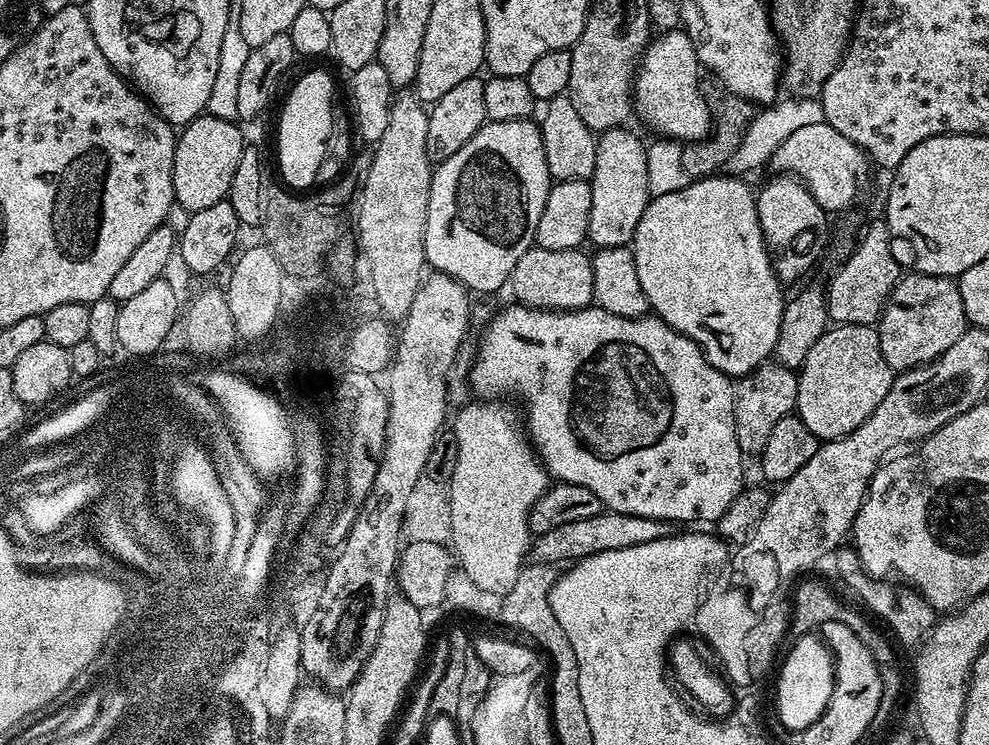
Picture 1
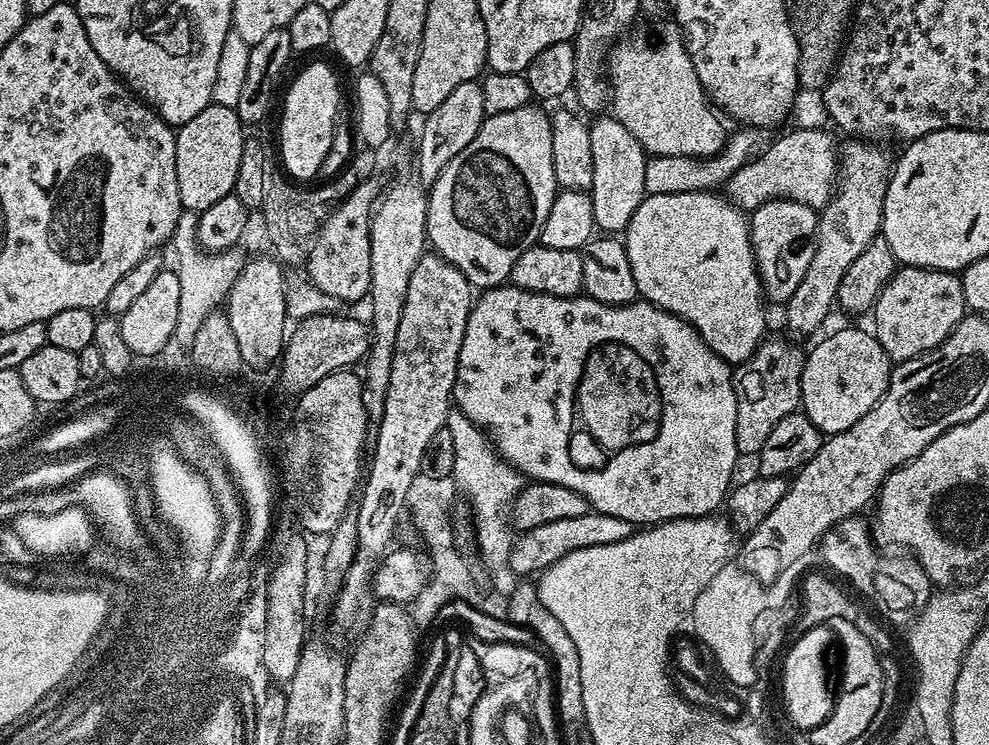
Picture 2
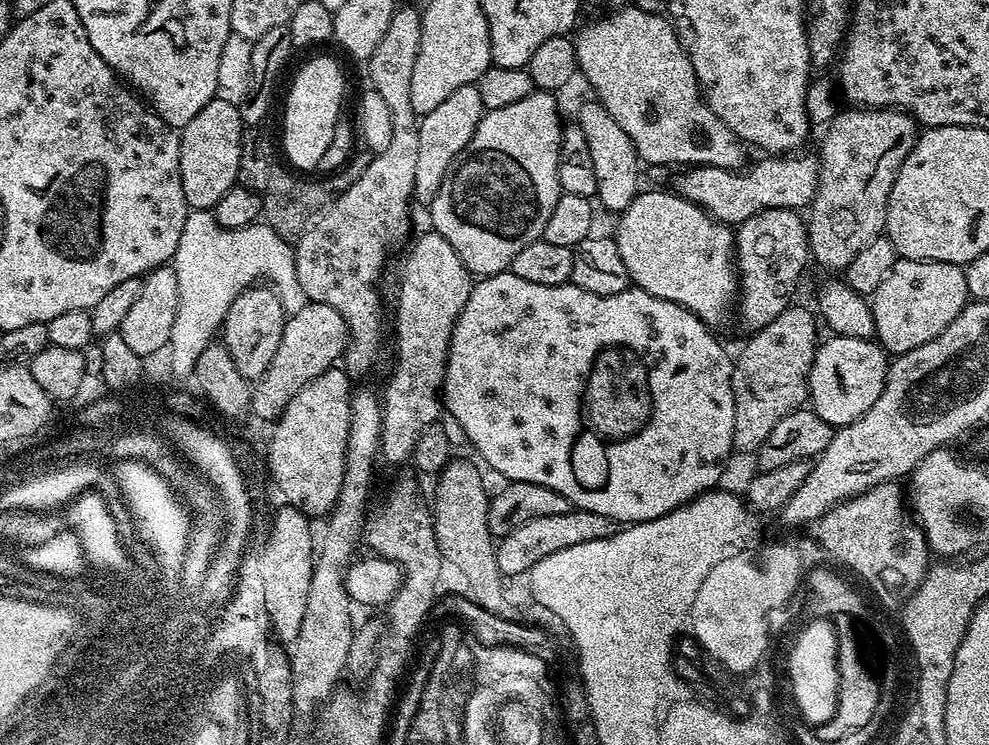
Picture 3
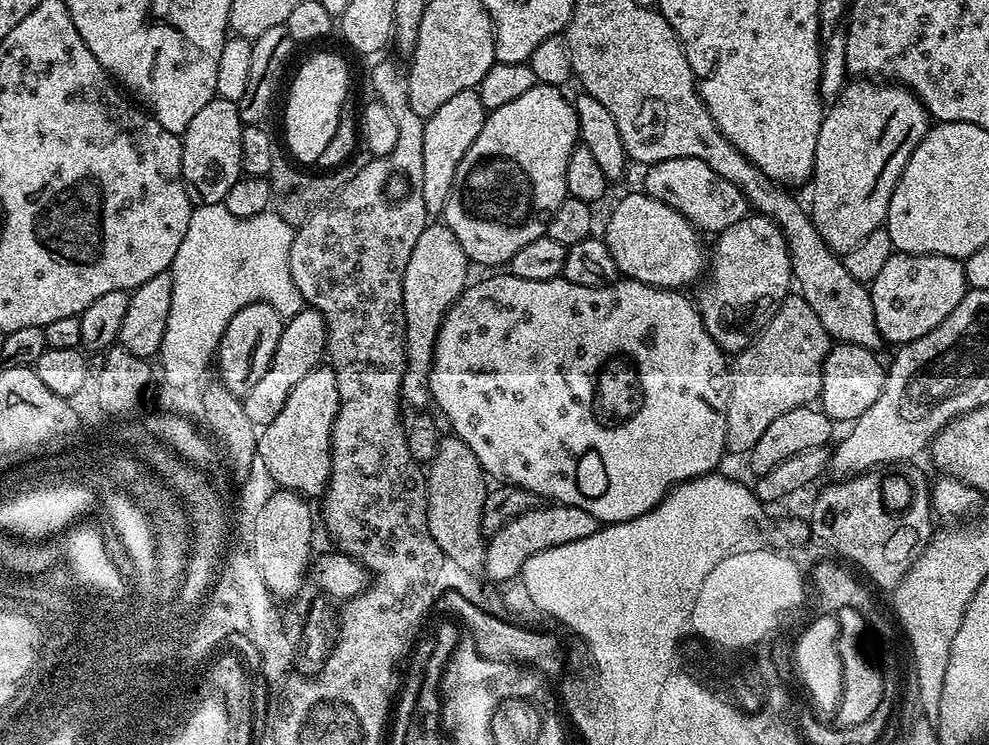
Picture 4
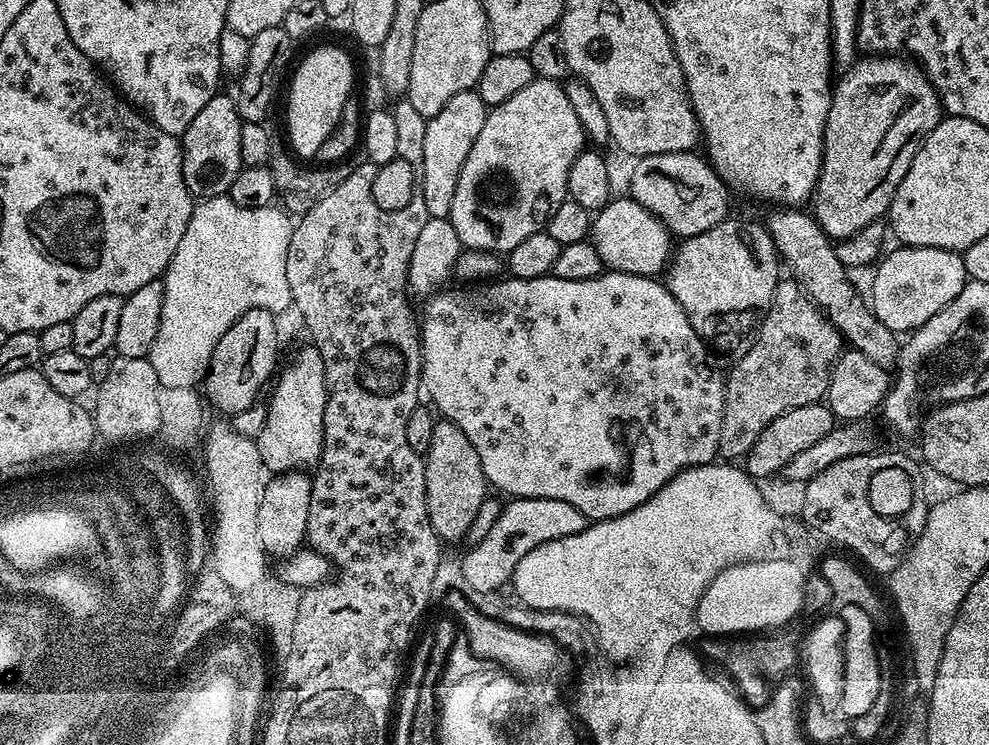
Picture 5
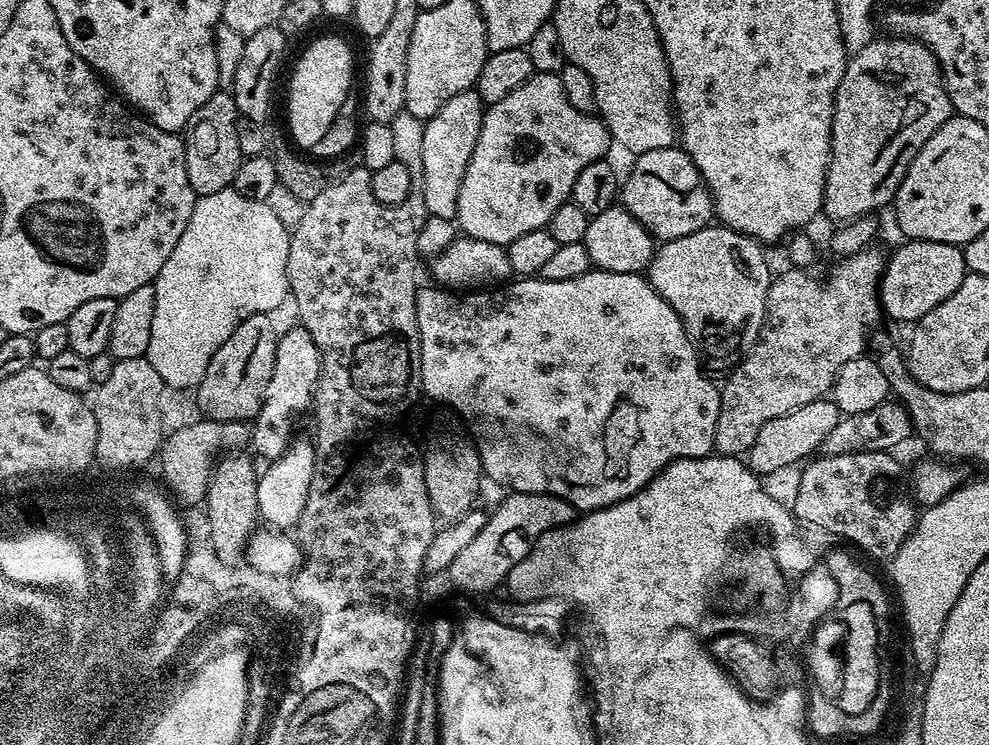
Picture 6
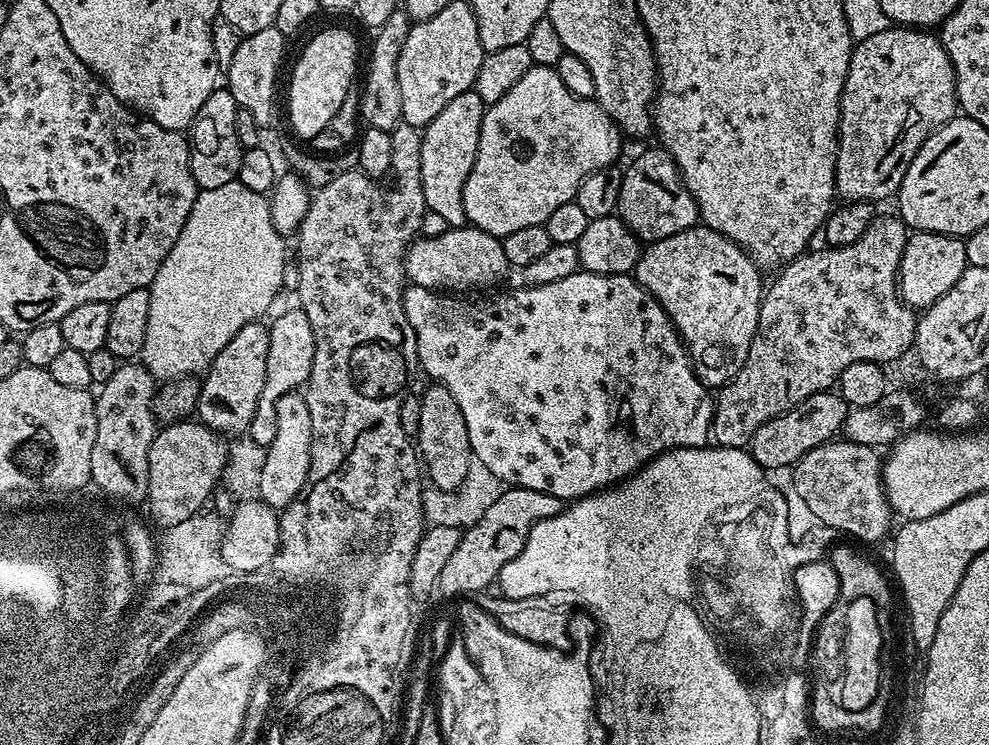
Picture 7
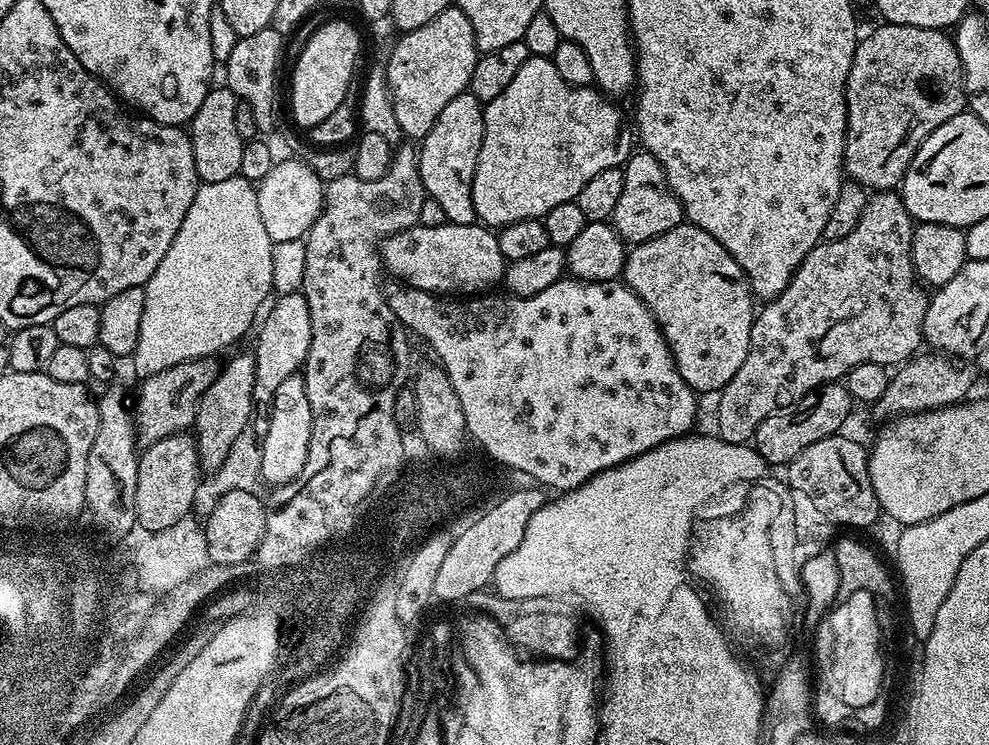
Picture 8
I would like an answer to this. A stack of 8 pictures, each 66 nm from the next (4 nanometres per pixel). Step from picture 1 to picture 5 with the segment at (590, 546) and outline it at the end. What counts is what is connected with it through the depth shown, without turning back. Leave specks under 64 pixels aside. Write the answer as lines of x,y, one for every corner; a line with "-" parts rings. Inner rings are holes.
512,498
507,503
501,507
498,522
490,526
486,538
475,541
460,564
460,572
464,575
468,588
480,591
498,589
498,586
511,581
518,562
522,562
530,550
539,544
554,542
554,538
578,534
579,531
586,530
590,523
582,510
577,510
575,506
570,506
570,502
562,502
558,498

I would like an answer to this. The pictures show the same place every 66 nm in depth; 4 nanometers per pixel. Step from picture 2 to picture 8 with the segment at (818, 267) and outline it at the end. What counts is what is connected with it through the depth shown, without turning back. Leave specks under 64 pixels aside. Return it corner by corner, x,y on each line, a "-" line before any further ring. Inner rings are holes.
887,22
881,25
857,43
846,86
848,137
844,147
844,171
847,179
869,190
895,189
924,139
938,130
942,122
950,122
950,118
966,108
964,72
960,68
956,41
947,31

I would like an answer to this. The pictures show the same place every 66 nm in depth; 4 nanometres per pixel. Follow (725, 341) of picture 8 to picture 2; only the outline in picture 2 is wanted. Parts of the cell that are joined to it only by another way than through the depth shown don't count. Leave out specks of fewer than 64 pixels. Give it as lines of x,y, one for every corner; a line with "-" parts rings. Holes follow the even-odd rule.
771,200
758,206
750,214
750,231
752,233
752,251
756,253
756,270
760,273
760,282
764,285
767,299
777,306
783,305
798,290
798,282
806,275
811,260
816,253
816,235
820,218
817,209
806,206
797,200

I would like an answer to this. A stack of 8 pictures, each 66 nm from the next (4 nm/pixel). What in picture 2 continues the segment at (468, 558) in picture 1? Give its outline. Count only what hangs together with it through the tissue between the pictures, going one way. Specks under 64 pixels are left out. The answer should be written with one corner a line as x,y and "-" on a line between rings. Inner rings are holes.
449,411
446,426
454,442
454,470
451,478
457,486
459,495
465,496
472,507
472,516
476,519
476,544
480,547
481,558
492,567
492,588
497,593
511,594
517,586
518,577
508,568
514,532
508,523
506,513
512,507
512,499
524,487
525,477
496,453
488,433
474,422
470,422
470,418
466,418
464,412

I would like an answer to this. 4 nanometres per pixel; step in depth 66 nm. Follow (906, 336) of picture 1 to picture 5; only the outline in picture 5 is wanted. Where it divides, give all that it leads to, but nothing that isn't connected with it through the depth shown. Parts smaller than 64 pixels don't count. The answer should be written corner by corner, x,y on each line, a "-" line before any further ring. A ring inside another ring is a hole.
896,246
896,249
885,251
875,265
876,273
872,276
872,296
870,295
870,307
876,320
882,322
882,326
890,326
890,330
897,334
911,334
918,326
930,322
942,306
950,306
958,294
969,282
964,265
963,255
950,250
938,250
934,246

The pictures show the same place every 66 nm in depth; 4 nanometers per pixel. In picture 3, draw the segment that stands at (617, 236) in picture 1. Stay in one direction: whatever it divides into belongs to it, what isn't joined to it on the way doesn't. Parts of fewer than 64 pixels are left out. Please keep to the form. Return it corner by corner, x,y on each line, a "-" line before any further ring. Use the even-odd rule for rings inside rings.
589,98
580,108
578,123
582,134
586,134
586,143
594,161
594,175
598,177
598,190
595,199
600,200
599,207
608,212
619,214
627,210
636,193
641,191
642,161
630,142
630,134
618,126
618,121
610,115
610,110
595,98
-
641,168
641,172
640,172

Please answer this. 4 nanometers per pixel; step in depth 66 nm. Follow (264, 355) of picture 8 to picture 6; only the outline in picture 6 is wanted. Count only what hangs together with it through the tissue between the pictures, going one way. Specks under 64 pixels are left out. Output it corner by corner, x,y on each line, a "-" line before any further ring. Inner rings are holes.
302,326
288,328
279,333
274,354
274,374
270,378
270,386
266,386
264,401
260,412
252,425
251,451
257,457
265,456
265,461
276,460
287,450
294,439
292,419
300,411
311,405
312,397
316,395
316,383
320,377
320,351
314,346
314,338

